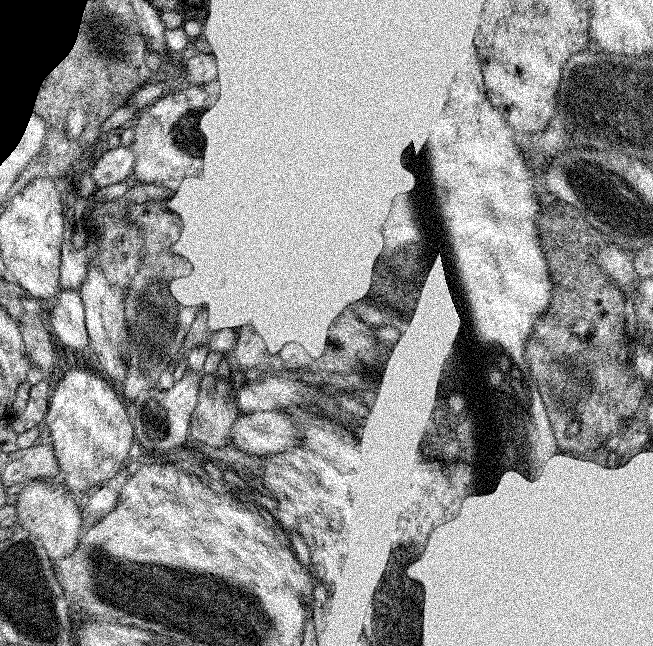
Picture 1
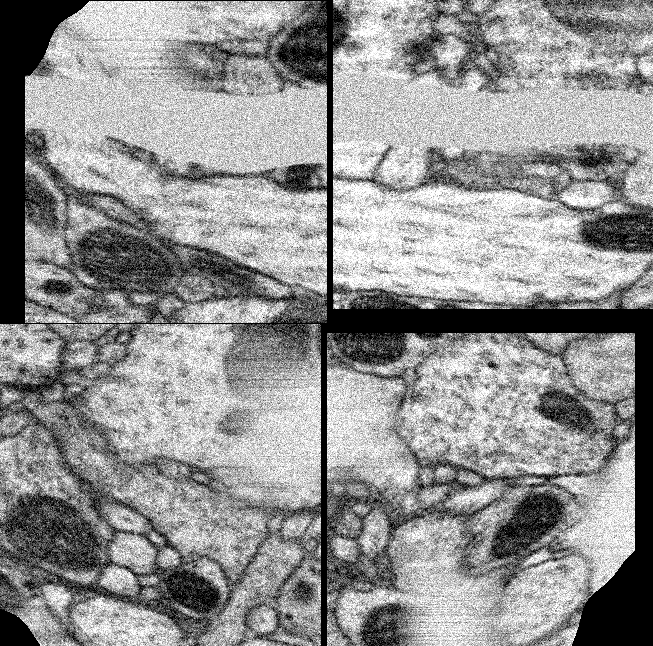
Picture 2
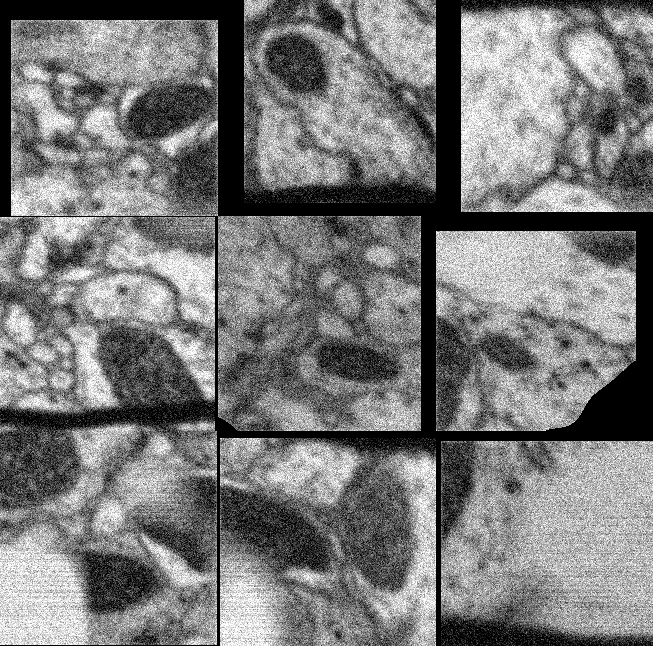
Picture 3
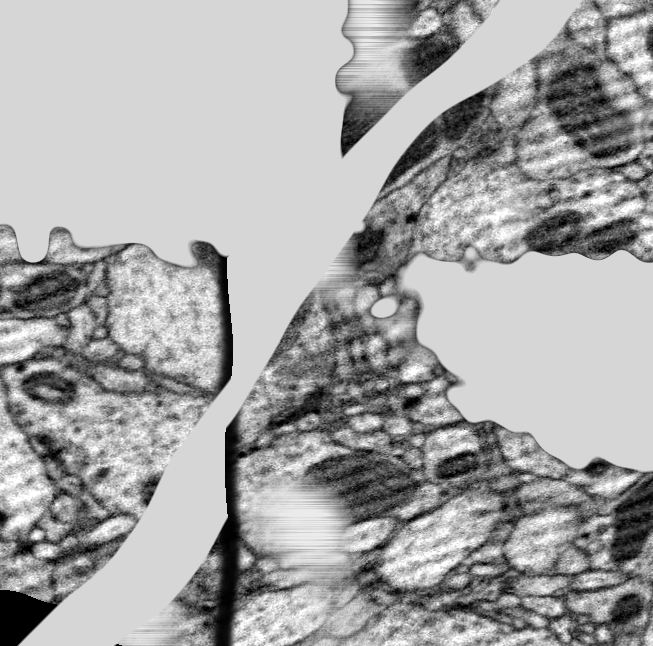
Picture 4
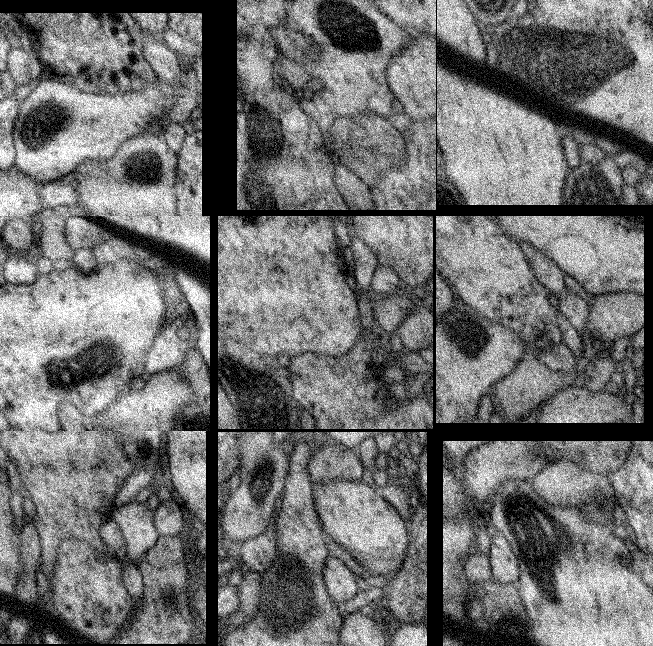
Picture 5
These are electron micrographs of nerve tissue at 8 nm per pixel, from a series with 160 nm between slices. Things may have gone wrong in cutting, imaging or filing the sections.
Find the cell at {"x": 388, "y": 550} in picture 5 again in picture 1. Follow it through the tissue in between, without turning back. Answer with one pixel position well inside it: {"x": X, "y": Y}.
{"x": 95, "y": 435}

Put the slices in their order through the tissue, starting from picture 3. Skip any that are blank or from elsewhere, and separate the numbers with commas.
3, 1, 4, 5, 2

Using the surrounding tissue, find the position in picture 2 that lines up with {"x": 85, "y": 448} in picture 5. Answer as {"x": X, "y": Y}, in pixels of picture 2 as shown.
{"x": 215, "y": 548}

